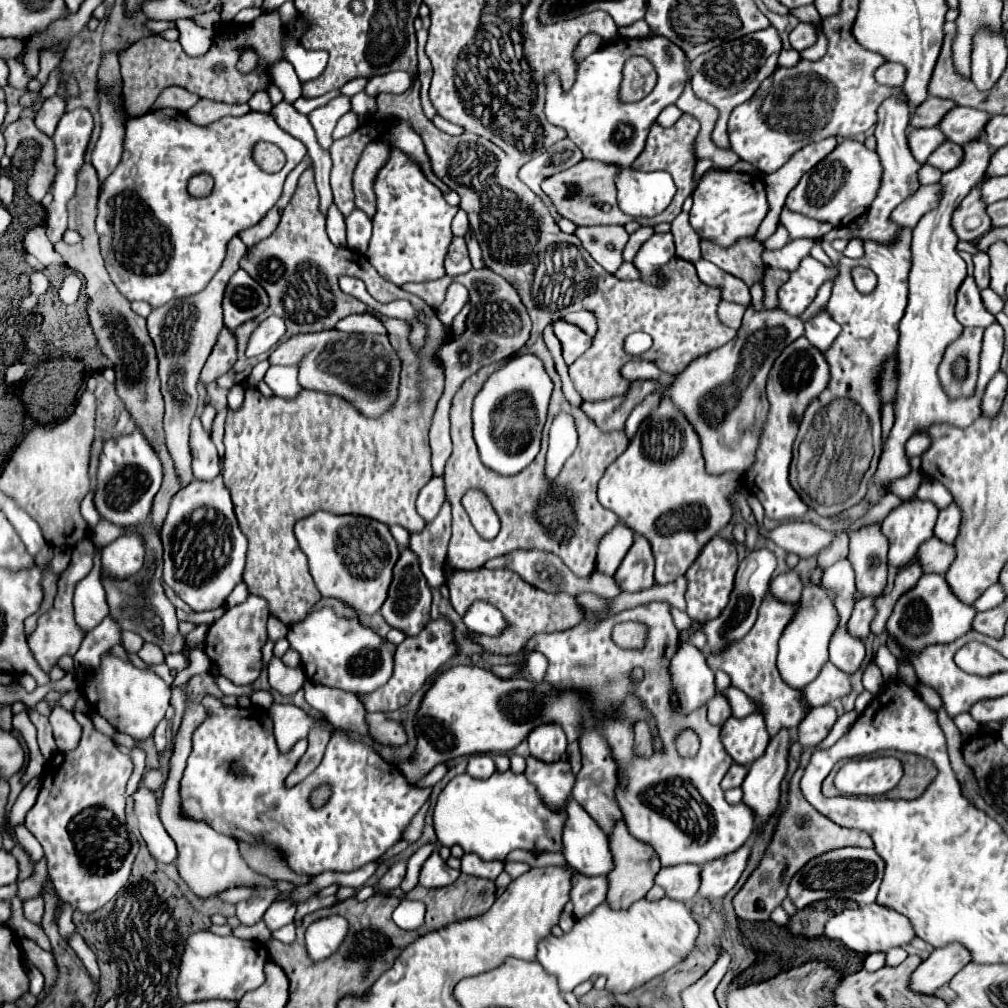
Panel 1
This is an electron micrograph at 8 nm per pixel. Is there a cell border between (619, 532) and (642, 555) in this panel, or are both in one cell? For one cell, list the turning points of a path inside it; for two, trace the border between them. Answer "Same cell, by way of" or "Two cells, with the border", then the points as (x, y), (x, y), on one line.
Two cells, with the border (613, 577), (616, 570), (620, 567), (622, 560), (626, 557), (628, 550), (632, 547), (635, 535)

